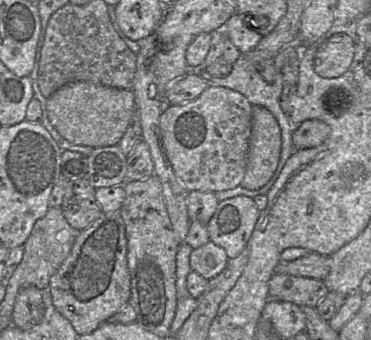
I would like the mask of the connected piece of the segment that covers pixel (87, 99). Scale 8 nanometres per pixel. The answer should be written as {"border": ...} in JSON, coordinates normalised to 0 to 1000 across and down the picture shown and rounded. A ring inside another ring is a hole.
{"border":[[[189,241],[124,291],[124,326],[137,368],[183,418],[248,435],[313,429],[364,329],[364,288],[350,262]]]}

